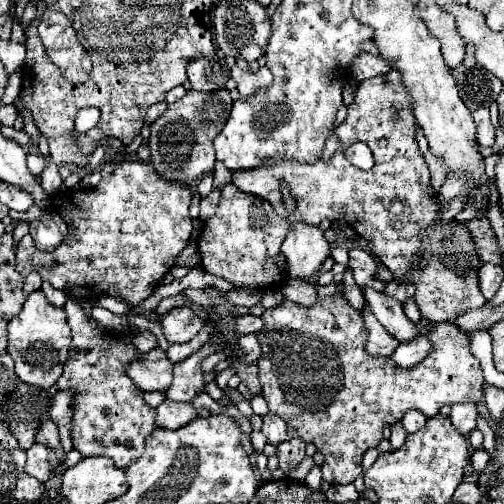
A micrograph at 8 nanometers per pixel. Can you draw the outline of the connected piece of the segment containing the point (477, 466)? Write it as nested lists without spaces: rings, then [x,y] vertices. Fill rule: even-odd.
[[[474,450],[472,456],[470,456],[470,464],[472,464],[472,468],[474,468],[476,472],[484,470],[486,464],[488,464],[488,460],[490,460],[490,454],[488,454],[486,450]]]

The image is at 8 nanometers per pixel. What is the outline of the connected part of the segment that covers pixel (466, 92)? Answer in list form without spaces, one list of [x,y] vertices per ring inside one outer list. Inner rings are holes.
[[[466,54],[464,62],[452,70],[452,76],[456,80],[460,98],[470,112],[480,106],[490,106],[502,92],[502,82],[494,74],[474,64],[474,54]]]

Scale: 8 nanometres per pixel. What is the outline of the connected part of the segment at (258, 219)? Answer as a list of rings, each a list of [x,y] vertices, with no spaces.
[[[232,182],[222,188],[216,214],[204,222],[198,240],[202,268],[218,278],[228,280],[236,288],[270,290],[284,282],[286,258],[282,256],[282,242],[290,232],[290,224],[282,220],[266,200],[238,190]]]

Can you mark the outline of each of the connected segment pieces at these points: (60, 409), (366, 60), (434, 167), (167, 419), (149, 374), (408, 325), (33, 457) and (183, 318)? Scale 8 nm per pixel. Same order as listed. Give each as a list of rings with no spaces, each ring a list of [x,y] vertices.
[[[60,390],[54,396],[50,416],[52,416],[52,422],[60,430],[62,446],[66,448],[66,452],[72,450],[72,434],[70,434],[70,426],[72,426],[72,418],[74,418],[74,392],[72,390]]]
[[[360,52],[360,56],[354,58],[354,64],[350,66],[350,74],[356,80],[368,80],[368,78],[384,74],[388,70],[390,70],[390,64],[386,64],[386,60],[382,60],[380,56],[364,54],[364,52]]]
[[[432,152],[426,154],[426,164],[430,168],[430,188],[436,194],[440,190],[440,186],[444,184],[444,172],[442,172],[442,164],[438,164],[438,160],[432,158]]]
[[[164,400],[156,408],[156,426],[166,428],[166,430],[178,430],[178,428],[186,426],[188,422],[192,422],[196,416],[198,414],[196,414],[192,404]]]
[[[154,348],[126,366],[126,376],[142,390],[164,392],[172,380],[172,362],[162,348]]]
[[[362,288],[362,294],[372,310],[372,314],[378,318],[378,322],[400,342],[406,342],[414,336],[418,336],[418,328],[414,322],[410,322],[406,318],[406,314],[402,312],[402,304],[390,296],[386,296],[384,292],[376,292],[372,288]]]
[[[34,444],[28,452],[28,460],[26,460],[26,472],[34,478],[38,478],[40,482],[48,482],[52,476],[52,468],[48,462],[48,448],[42,444]]]
[[[188,306],[174,308],[162,314],[162,332],[170,344],[190,342],[202,328],[204,320],[198,318]]]

